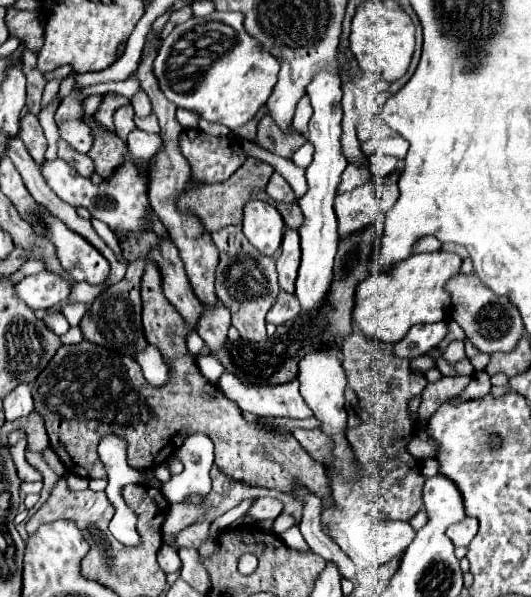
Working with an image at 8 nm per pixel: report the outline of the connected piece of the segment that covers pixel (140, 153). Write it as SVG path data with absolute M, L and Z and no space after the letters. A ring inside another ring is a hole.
M133 130L127 136L127 146L131 154L143 162L149 162L155 158L155 154L161 148L161 138L157 134L147 134L143 130Z

